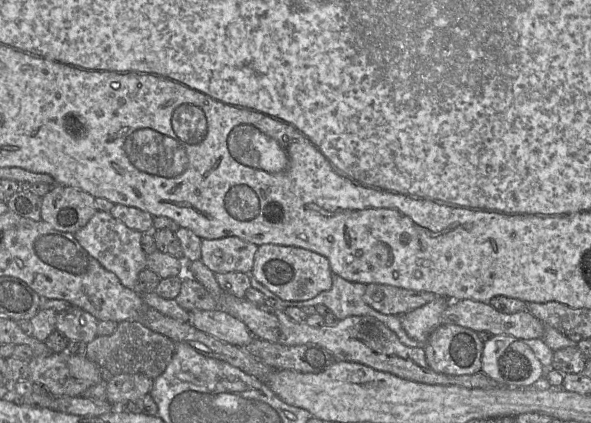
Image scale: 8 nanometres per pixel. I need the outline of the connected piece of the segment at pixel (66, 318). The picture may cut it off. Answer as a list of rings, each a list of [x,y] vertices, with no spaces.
[[[72,306],[56,315],[56,329],[68,340],[89,343],[97,337],[99,320],[79,307]]]

